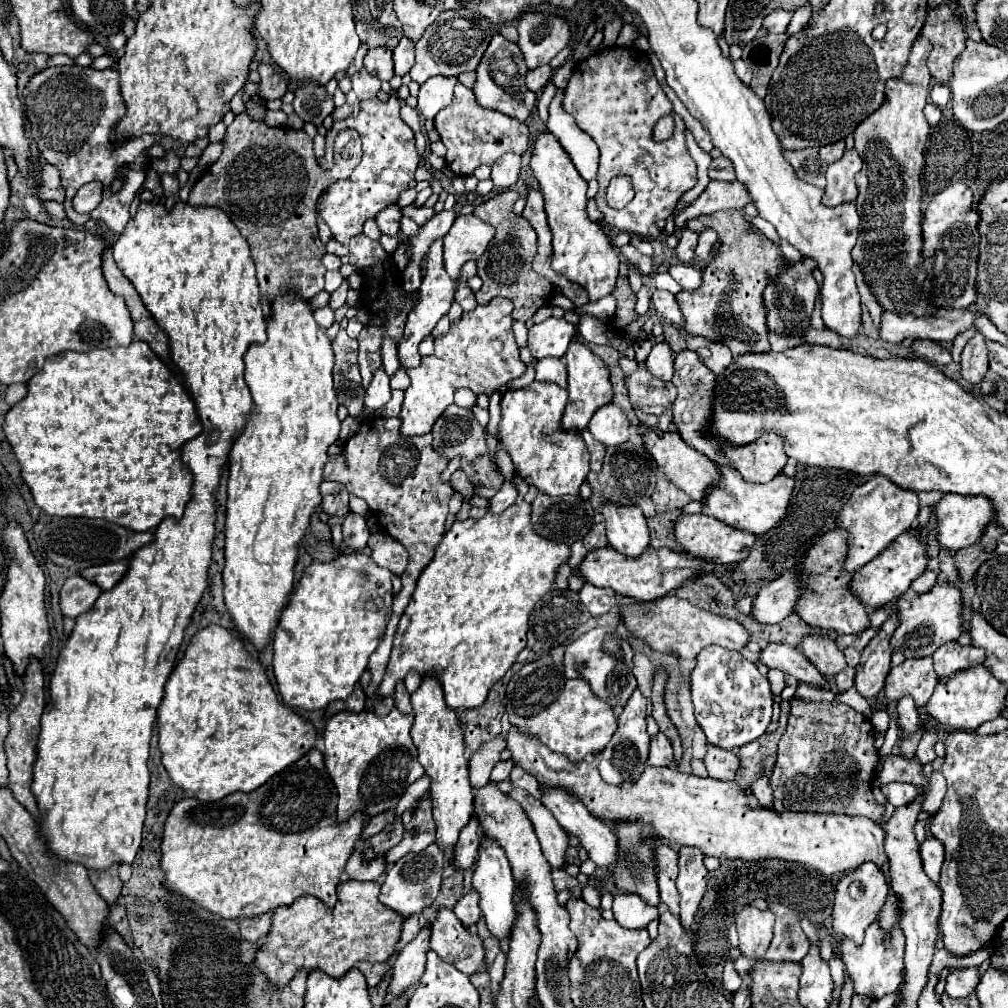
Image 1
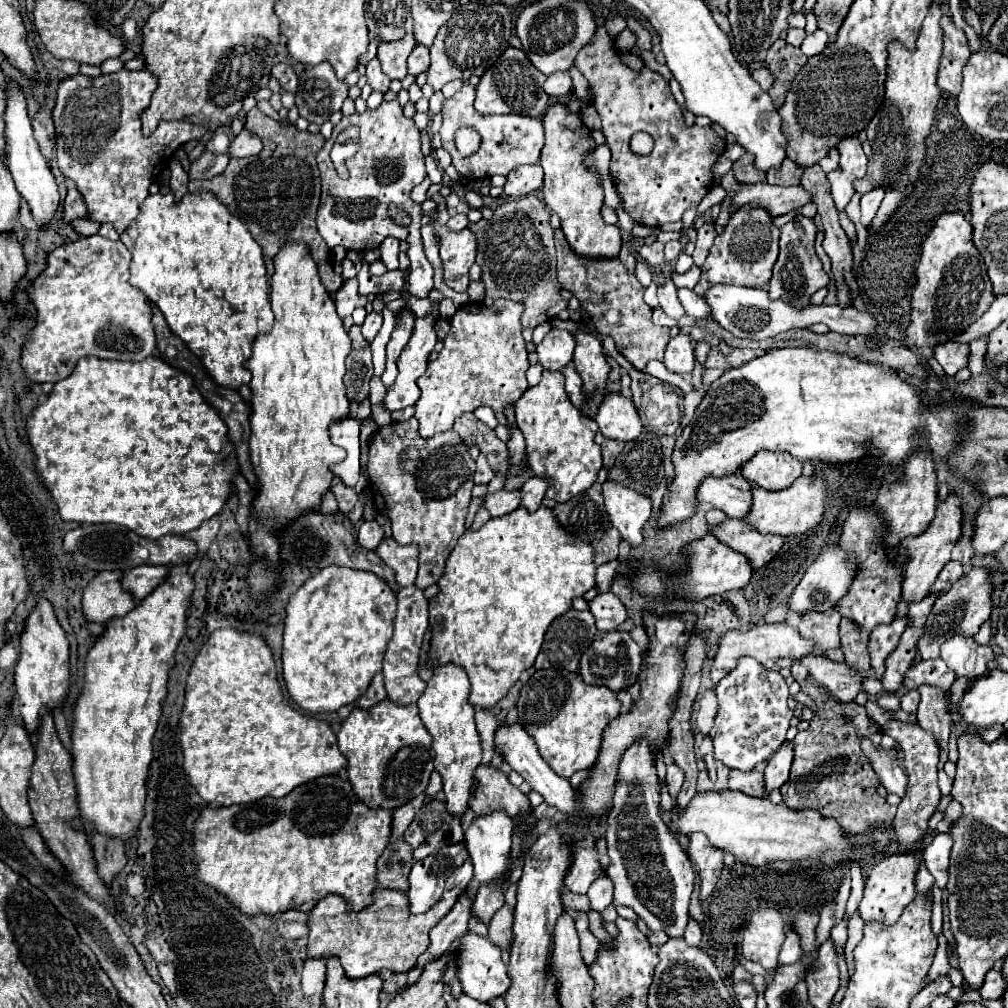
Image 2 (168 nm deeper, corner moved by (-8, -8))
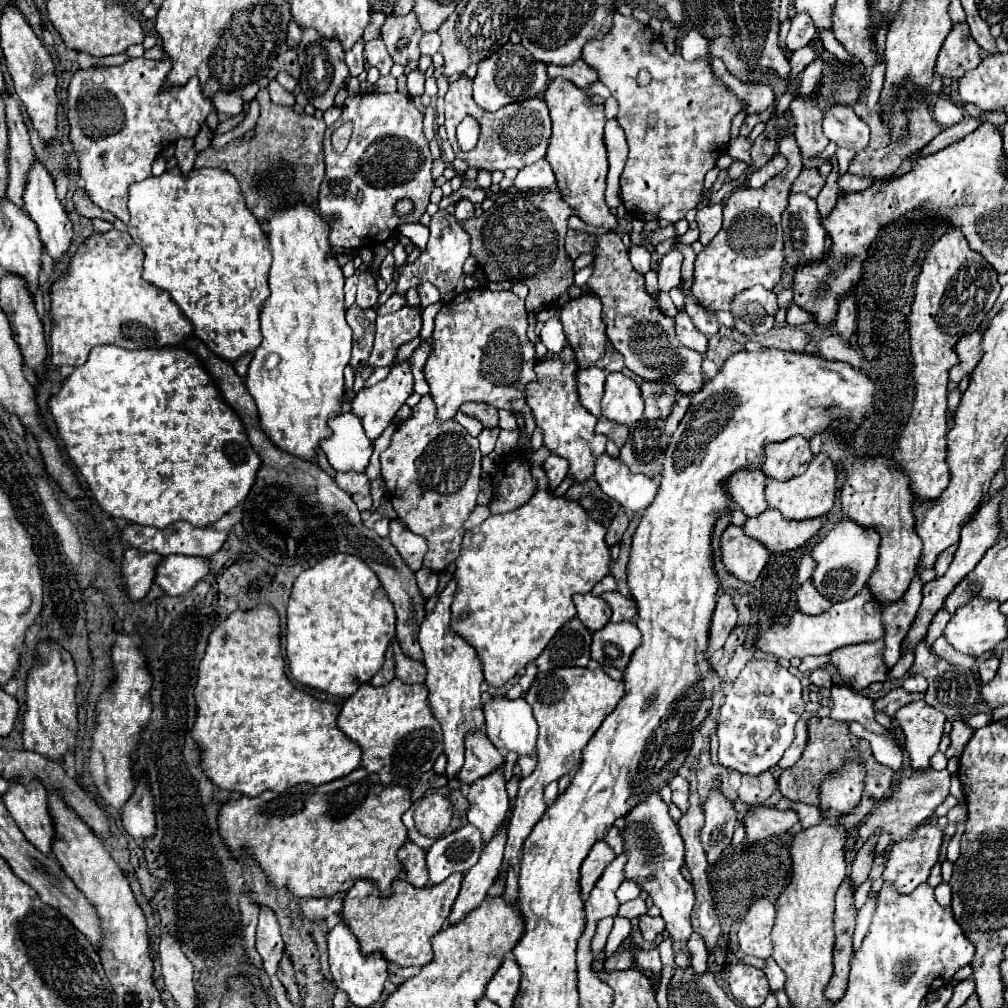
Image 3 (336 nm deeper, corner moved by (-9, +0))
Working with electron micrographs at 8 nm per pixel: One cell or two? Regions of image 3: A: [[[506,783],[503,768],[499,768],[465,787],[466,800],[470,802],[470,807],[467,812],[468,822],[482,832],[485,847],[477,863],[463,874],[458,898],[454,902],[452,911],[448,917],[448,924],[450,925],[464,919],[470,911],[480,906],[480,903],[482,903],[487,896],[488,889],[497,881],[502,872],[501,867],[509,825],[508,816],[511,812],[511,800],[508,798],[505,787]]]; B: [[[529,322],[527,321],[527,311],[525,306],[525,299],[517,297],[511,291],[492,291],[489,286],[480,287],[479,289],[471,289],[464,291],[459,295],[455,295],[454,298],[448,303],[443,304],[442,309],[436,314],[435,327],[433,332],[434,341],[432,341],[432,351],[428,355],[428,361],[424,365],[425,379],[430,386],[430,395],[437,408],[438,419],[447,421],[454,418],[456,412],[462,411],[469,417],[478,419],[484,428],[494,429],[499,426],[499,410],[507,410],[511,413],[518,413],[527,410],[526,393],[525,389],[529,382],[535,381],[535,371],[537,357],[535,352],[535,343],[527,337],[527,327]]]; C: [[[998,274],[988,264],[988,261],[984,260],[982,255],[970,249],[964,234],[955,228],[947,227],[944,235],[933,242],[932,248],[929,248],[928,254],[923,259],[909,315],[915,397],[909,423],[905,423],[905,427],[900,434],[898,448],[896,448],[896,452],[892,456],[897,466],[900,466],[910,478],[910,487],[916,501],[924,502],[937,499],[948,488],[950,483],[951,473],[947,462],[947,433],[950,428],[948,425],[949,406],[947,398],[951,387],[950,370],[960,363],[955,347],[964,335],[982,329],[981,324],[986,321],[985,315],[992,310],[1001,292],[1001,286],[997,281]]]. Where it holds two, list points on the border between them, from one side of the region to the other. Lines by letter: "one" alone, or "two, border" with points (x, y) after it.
A: two, border (507, 816), (495, 831), (485, 844)
B: two, border (459, 410), (458, 408), (464, 402), (470, 400), (492, 404), (498, 410)
C: one

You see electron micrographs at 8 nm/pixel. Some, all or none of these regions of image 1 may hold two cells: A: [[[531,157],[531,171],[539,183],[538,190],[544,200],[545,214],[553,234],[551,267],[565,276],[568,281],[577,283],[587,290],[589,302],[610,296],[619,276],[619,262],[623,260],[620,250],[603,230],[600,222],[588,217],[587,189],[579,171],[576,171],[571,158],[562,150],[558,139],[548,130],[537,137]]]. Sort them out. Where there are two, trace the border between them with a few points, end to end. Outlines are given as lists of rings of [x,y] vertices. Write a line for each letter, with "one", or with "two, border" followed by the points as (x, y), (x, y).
A: one

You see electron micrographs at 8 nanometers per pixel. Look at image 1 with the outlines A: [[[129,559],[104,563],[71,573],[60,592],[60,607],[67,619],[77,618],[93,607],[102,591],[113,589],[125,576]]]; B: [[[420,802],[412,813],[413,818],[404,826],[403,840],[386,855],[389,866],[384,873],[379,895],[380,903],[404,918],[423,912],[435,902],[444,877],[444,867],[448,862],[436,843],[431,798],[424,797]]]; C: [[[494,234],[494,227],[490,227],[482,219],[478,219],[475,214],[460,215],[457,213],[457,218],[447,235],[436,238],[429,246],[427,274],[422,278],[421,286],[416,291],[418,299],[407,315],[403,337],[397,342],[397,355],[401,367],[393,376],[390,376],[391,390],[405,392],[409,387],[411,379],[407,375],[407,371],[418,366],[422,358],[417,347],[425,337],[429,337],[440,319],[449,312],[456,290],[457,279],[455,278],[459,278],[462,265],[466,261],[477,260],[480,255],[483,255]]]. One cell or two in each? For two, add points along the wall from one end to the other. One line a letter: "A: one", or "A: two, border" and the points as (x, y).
A: two, border (79, 573), (94, 582), (102, 590)
B: two, border (435, 842), (431, 842), (423, 850), (407, 852), (389, 865)
C: two, border (442, 238), (443, 267), (454, 278)

